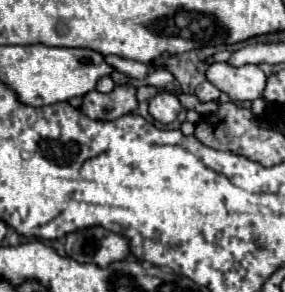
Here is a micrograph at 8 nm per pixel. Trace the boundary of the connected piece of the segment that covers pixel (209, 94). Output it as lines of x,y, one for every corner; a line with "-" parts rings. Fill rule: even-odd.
202,82
198,88
196,88
196,96
202,100
202,102
208,102
208,100
218,100
220,98
220,90
210,84
210,82

